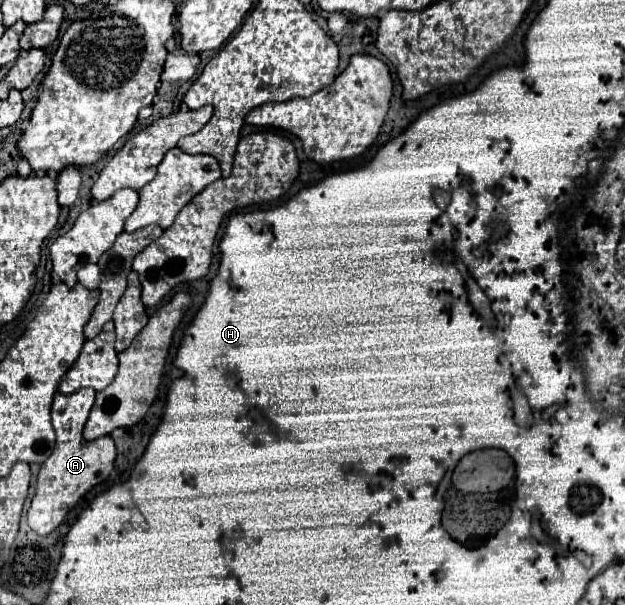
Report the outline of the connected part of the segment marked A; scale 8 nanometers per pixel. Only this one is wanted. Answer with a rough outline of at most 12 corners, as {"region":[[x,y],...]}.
{"region":[[94,389],[54,395],[56,447],[26,515],[38,535],[114,467],[110,435],[82,437]]}

